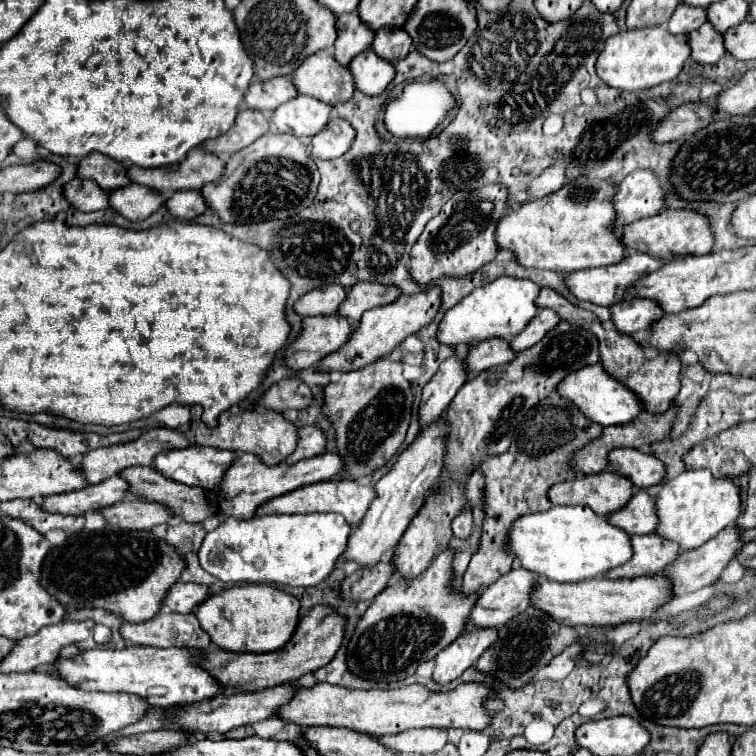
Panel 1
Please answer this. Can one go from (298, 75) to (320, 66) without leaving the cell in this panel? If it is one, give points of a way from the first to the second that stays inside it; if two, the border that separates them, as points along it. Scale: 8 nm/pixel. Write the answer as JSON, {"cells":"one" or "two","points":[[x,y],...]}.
{"cells":"one","points":[[309,67]]}

